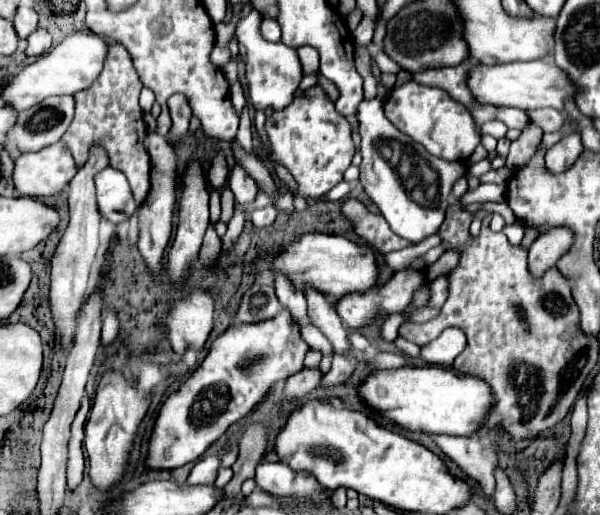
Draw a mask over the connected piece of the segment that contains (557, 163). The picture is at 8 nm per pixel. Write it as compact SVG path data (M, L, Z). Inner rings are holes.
M568 133L544 153L544 167L548 169L548 173L562 173L574 165L576 157L582 153L582 149L584 147L582 147L580 135Z

